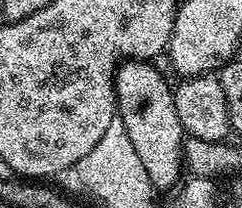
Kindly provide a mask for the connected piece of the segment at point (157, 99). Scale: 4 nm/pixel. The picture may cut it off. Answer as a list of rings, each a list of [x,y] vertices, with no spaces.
[[[135,59],[118,65],[118,72],[114,76],[116,116],[128,129],[128,138],[144,170],[148,170],[148,178],[154,189],[173,189],[184,176],[184,133],[180,118],[176,115],[174,88],[162,77],[161,70],[154,66],[153,63]]]

